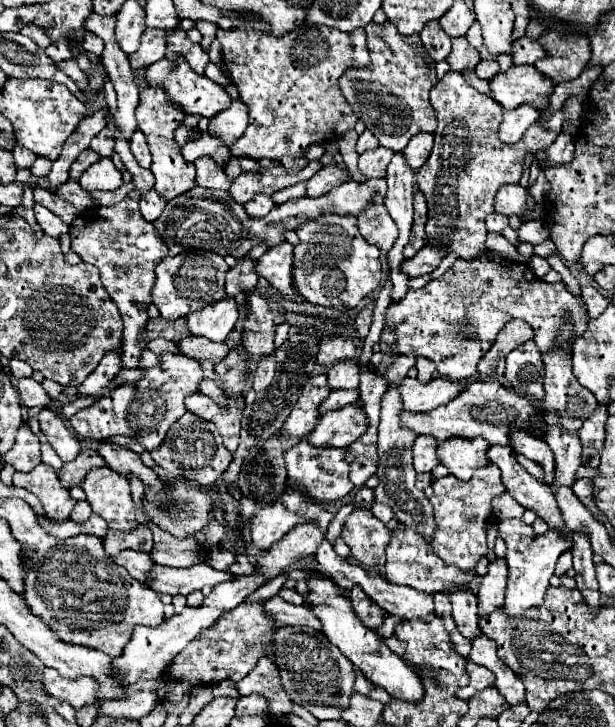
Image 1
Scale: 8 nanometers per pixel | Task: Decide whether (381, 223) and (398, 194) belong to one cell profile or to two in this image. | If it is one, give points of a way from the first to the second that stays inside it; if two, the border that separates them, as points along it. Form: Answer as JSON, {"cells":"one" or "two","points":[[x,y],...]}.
{"cells":"two","points":[[384,206],[398,227],[397,241],[395,241],[395,245],[393,245],[389,256],[386,258]]}

